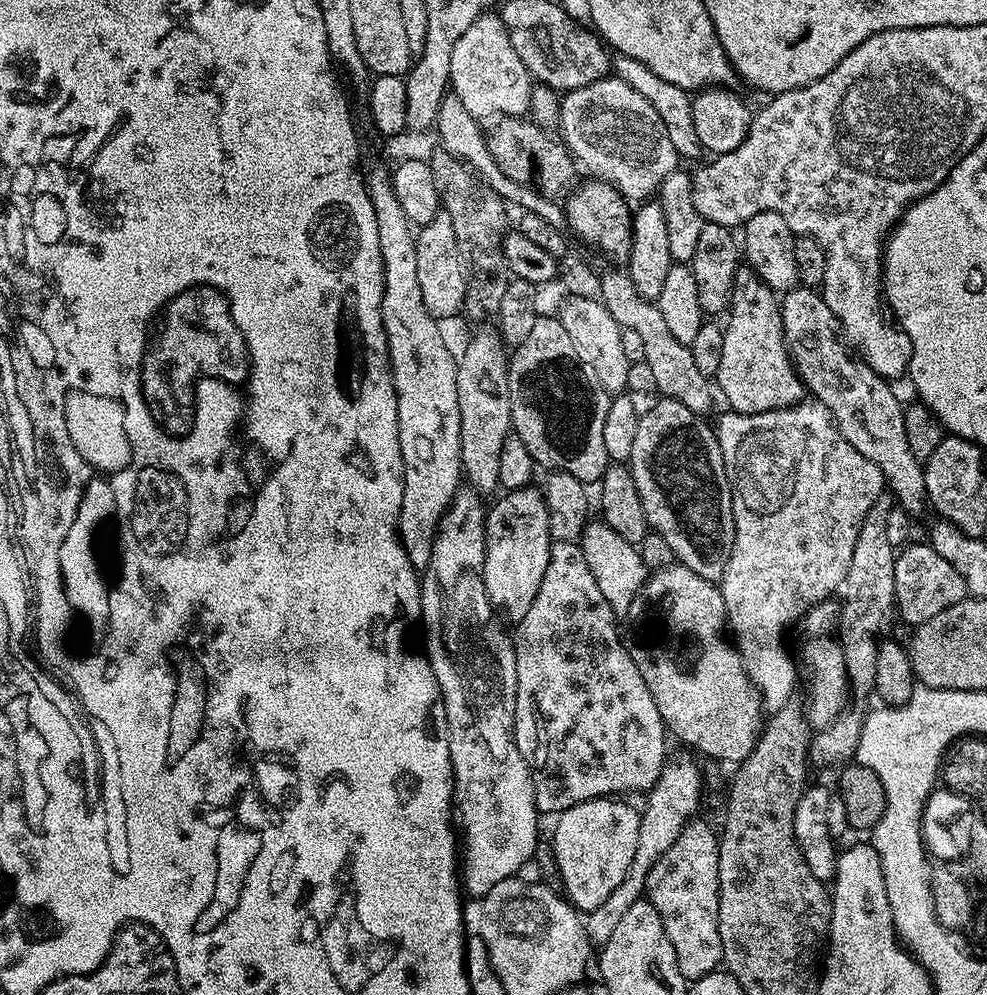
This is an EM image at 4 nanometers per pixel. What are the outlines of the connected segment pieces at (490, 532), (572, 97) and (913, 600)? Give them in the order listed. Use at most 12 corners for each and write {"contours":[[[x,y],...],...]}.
{"contours":[[[539,487],[514,488],[484,518],[493,609],[526,618],[553,538]],[[612,74],[563,93],[572,156],[629,202],[678,168],[658,110]],[[927,542],[894,562],[895,611],[925,624],[969,595]]]}

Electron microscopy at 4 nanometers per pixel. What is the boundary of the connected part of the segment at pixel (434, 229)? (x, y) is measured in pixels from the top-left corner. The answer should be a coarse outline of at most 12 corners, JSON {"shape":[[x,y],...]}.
{"shape":[[450,214],[415,233],[422,303],[464,312],[466,274]]}

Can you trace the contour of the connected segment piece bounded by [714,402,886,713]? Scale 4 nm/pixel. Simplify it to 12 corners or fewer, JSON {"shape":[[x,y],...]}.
{"shape":[[826,405],[728,410],[718,587],[763,707],[886,488]]}

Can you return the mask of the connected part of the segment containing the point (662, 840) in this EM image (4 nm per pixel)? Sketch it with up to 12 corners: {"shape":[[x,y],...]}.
{"shape":[[692,760],[665,763],[646,794],[634,862],[587,913],[593,945],[645,895],[648,872],[700,808]]}

